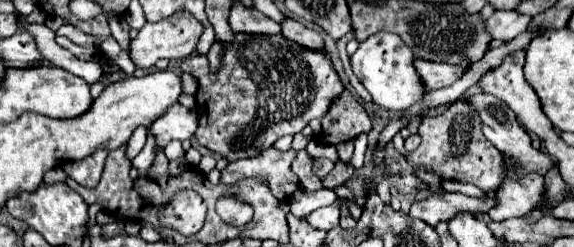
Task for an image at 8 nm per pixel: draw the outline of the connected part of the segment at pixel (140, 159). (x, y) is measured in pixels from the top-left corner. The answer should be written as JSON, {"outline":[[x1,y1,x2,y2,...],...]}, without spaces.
{"outline":[[148,129,146,145,144,145,144,149,132,159,132,165,140,171,140,175,146,175,146,171,148,171,148,167,152,165,154,157,156,157,156,139,152,139,152,131]]}

